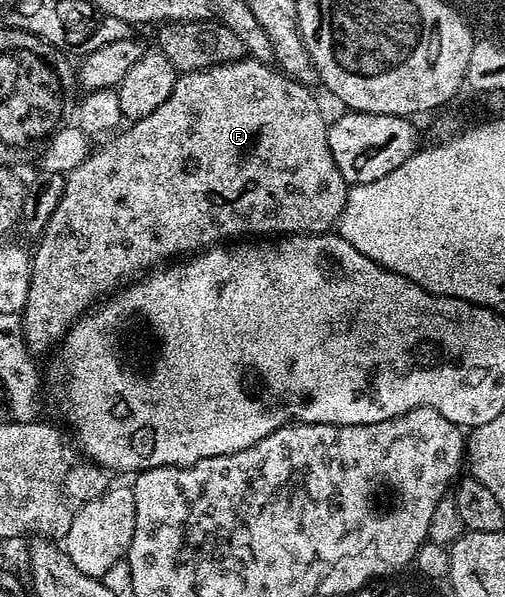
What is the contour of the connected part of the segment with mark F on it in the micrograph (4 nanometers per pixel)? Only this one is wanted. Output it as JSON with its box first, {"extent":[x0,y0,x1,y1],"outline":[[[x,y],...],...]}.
{"extent":[21,58,349,354],"outline":[[[254,58],[229,60],[196,72],[184,72],[176,79],[173,94],[169,94],[169,98],[165,98],[165,102],[161,102],[161,106],[157,106],[153,114],[127,126],[131,128],[124,127],[118,135],[111,138],[116,140],[109,141],[104,148],[96,147],[85,158],[85,162],[81,162],[81,166],[66,173],[67,185],[61,194],[61,202],[57,202],[53,218],[49,218],[43,228],[43,235],[38,237],[36,244],[39,245],[33,248],[29,298],[21,313],[28,349],[36,354],[53,347],[55,343],[56,347],[66,337],[71,325],[80,316],[90,312],[100,298],[116,291],[124,282],[134,281],[164,262],[174,261],[184,254],[195,254],[232,238],[275,238],[280,234],[330,233],[338,225],[339,215],[343,213],[349,185],[341,170],[337,170],[337,162],[333,162],[333,154],[327,141],[329,120],[328,117],[323,117],[311,91],[308,85],[300,84],[298,80],[276,70],[271,64],[262,64]]]}

